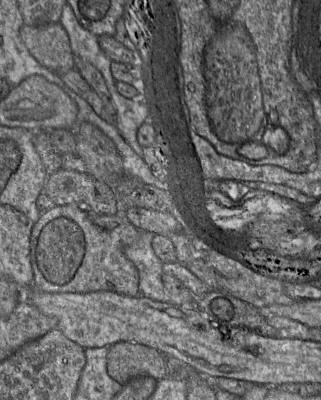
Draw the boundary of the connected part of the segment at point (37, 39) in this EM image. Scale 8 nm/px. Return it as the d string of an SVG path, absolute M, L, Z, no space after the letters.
M60 22L37 26L24 24L20 37L31 55L50 71L62 75L76 69L68 34Z

